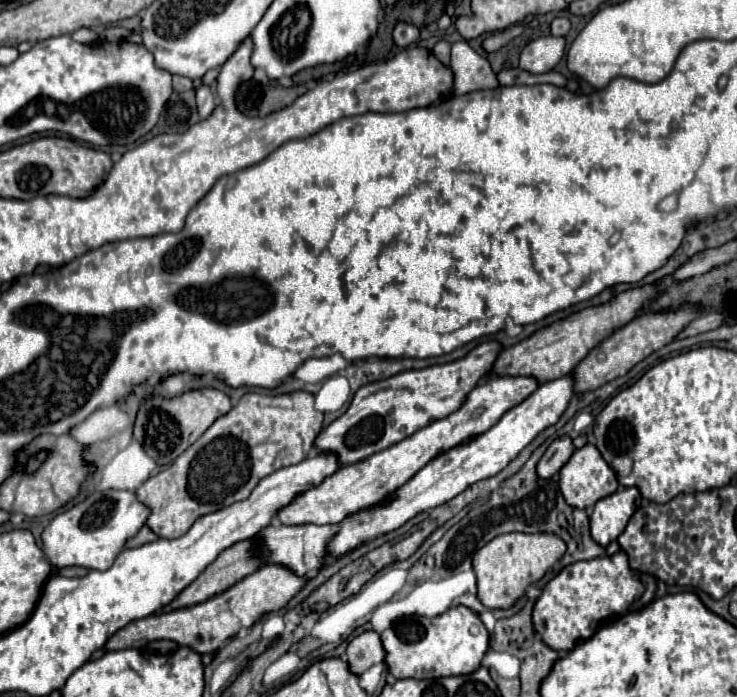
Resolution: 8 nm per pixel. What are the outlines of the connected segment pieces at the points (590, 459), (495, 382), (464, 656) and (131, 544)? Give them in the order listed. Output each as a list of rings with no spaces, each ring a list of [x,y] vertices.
[[[593,444],[575,450],[559,476],[565,502],[573,508],[589,508],[619,488],[615,472]]]
[[[505,376],[505,378],[485,378],[477,384],[469,394],[463,406],[449,416],[431,422],[429,426],[417,430],[413,436],[365,458],[363,462],[355,462],[351,466],[341,466],[335,474],[327,476],[321,484],[309,488],[307,492],[297,494],[287,506],[277,510],[277,520],[281,524],[335,524],[341,522],[345,516],[379,502],[383,496],[393,492],[395,488],[403,486],[411,476],[415,476],[431,458],[441,452],[447,452],[459,446],[463,440],[471,436],[479,436],[487,432],[505,412],[527,400],[539,388],[535,378],[525,376]]]
[[[453,606],[435,618],[407,616],[397,620],[391,628],[381,632],[387,650],[387,666],[395,678],[441,678],[441,676],[469,676],[479,666],[489,650],[489,632],[479,616],[467,606]]]
[[[143,526],[133,538],[129,538],[127,540],[127,548],[137,548],[137,546],[143,546],[143,544],[147,544],[147,542],[153,542],[153,540],[157,540],[157,536],[151,532],[151,528],[149,526]]]

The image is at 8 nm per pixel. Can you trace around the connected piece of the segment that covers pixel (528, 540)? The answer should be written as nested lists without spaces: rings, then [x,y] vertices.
[[[501,534],[493,538],[473,556],[479,600],[491,610],[511,608],[531,584],[537,584],[563,558],[565,550],[565,542],[555,534]]]

